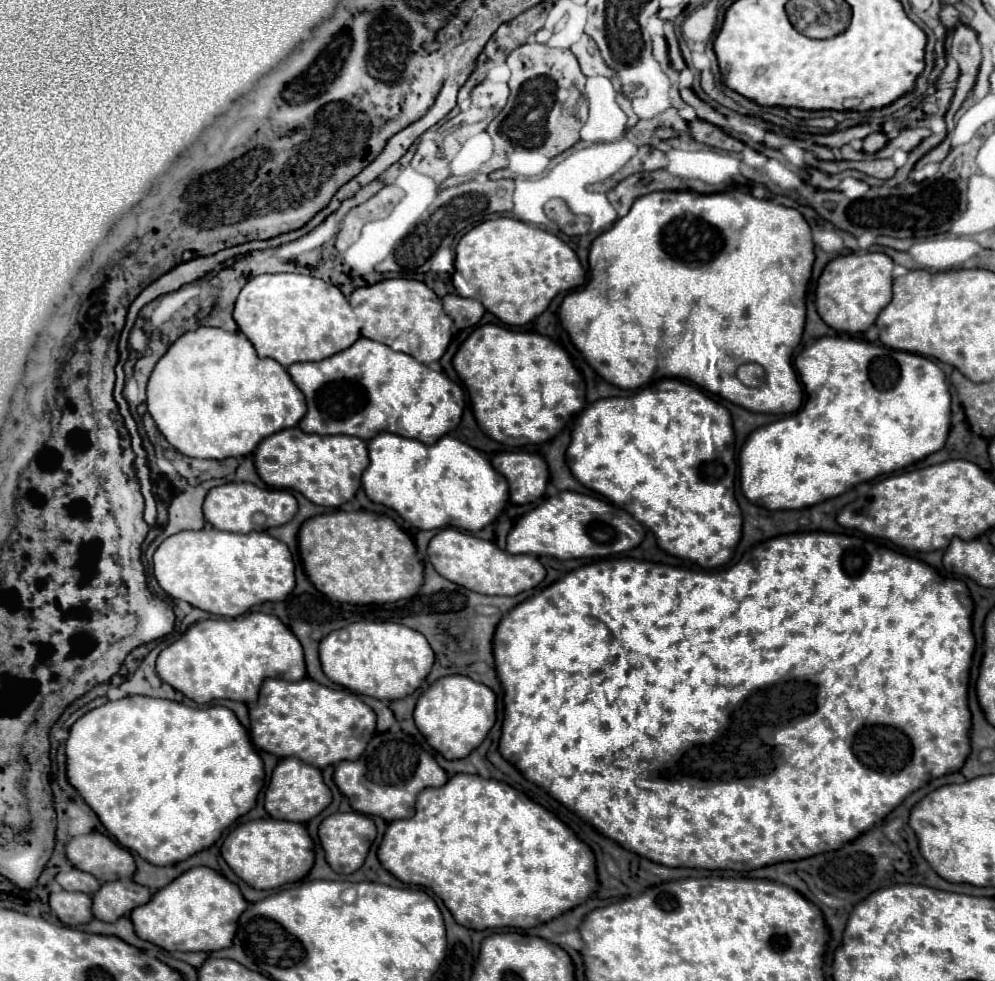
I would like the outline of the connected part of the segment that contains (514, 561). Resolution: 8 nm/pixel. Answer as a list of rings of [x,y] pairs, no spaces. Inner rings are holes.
[[[443,529],[427,547],[429,561],[445,579],[483,595],[519,595],[537,587],[545,579],[545,569],[533,555],[511,555],[495,543],[461,533],[459,529]]]

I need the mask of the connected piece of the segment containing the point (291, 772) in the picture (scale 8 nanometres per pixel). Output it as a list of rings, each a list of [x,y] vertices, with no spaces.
[[[285,757],[277,763],[271,775],[271,783],[265,791],[265,811],[273,819],[305,823],[315,815],[319,815],[329,803],[331,803],[331,791],[323,783],[321,771],[317,767],[307,765],[297,757]]]

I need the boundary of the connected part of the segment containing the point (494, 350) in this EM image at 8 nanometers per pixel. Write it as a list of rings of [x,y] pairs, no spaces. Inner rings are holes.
[[[481,325],[465,339],[465,343],[455,353],[453,367],[469,391],[473,413],[481,431],[509,447],[521,447],[525,443],[545,443],[553,439],[565,427],[565,423],[585,407],[585,383],[579,371],[555,341],[539,333],[511,331],[501,325]]]

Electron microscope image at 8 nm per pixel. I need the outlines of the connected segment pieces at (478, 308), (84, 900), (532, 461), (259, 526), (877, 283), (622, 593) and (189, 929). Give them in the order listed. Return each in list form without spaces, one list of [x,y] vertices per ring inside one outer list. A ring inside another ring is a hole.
[[[445,295],[443,309],[449,317],[453,317],[455,329],[475,327],[485,313],[485,307],[477,299],[465,299],[459,295]]]
[[[69,891],[51,893],[49,907],[55,911],[59,921],[69,927],[77,927],[93,919],[91,897],[87,893],[69,893]]]
[[[505,451],[493,455],[491,463],[509,481],[509,497],[513,503],[535,503],[545,495],[549,469],[541,455]]]
[[[225,483],[209,491],[203,503],[205,519],[221,529],[231,533],[249,533],[249,531],[267,531],[269,527],[285,525],[297,513],[297,501],[289,491],[281,489],[261,489],[253,483]]]
[[[847,253],[829,261],[817,281],[815,303],[819,317],[843,333],[867,331],[881,309],[891,301],[893,283],[893,261],[885,253]]]
[[[812,531],[783,535],[769,541],[763,541],[751,547],[733,567],[719,569],[719,571],[689,571],[679,567],[669,567],[663,563],[649,563],[649,561],[635,561],[629,557],[621,559],[601,559],[579,567],[567,573],[563,579],[555,581],[539,591],[537,595],[525,599],[517,607],[513,607],[503,619],[499,621],[493,637],[493,657],[495,657],[495,671],[505,691],[505,719],[503,719],[503,733],[499,739],[499,753],[511,765],[515,765],[525,779],[543,787],[555,801],[563,801],[563,805],[571,805],[577,813],[591,823],[601,835],[617,841],[623,849],[633,851],[641,857],[647,857],[655,863],[667,867],[703,867],[703,869],[733,869],[733,871],[751,871],[765,865],[781,863],[781,861],[797,861],[807,859],[825,851],[835,851],[843,843],[857,839],[861,833],[869,831],[871,827],[879,825],[883,817],[887,817],[911,791],[919,789],[923,781],[931,777],[943,777],[947,773],[959,771],[971,751],[969,745],[969,727],[971,727],[971,713],[967,707],[967,681],[969,681],[969,665],[971,655],[975,649],[975,639],[971,633],[971,613],[973,601],[969,597],[969,589],[963,581],[944,578],[927,563],[897,553],[889,547],[875,545],[869,539],[840,535],[835,533]],[[745,753],[753,753],[755,763],[761,765],[757,773],[743,773],[745,769]]]
[[[193,867],[181,873],[177,879],[173,879],[169,885],[159,889],[149,903],[139,905],[129,915],[135,927],[135,933],[139,939],[145,939],[149,943],[155,943],[157,947],[165,951],[219,951],[225,947],[231,947],[233,935],[237,931],[237,919],[245,911],[247,901],[243,899],[239,887],[225,879],[221,873],[209,869],[209,867]]]

